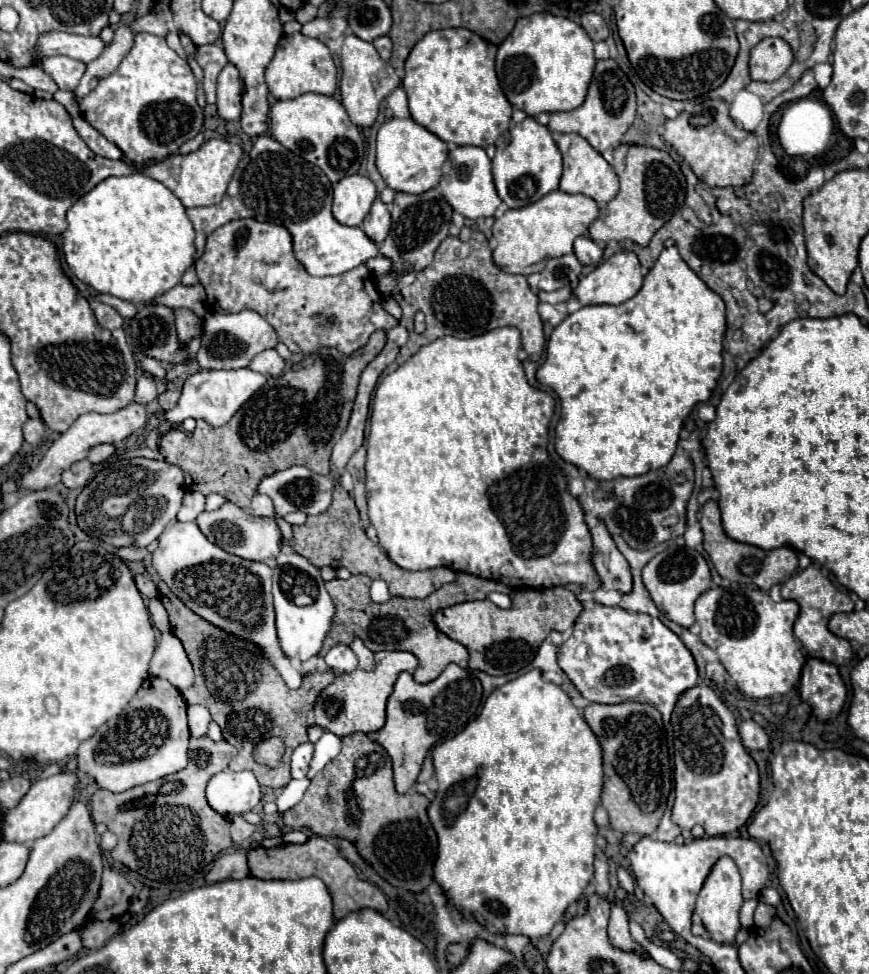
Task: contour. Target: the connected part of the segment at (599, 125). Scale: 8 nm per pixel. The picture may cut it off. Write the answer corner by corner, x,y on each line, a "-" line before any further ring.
605,59
605,61
597,61
585,103
573,111
553,113
547,127
549,131
577,133
583,139
587,139
595,151
603,153
621,143
633,119
635,119
635,89
627,79
627,75
619,69
619,65
613,59

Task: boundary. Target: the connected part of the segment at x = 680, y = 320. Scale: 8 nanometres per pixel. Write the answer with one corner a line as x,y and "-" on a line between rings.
667,239
659,259
655,261
655,265
645,275
643,285
641,285
641,289
639,289
639,293
635,297
631,297
629,301
625,301
621,305
587,305
587,307
581,307
579,311
567,315
553,329
553,333
549,337
547,359
537,369
537,381
541,385
551,387
561,399
561,407
563,407
561,409
561,421
559,421
559,425
555,429
555,449
557,449
559,457
565,463
571,463
571,465
583,469
595,481
613,481
617,477
637,477
637,475
643,475
643,473
647,473
651,469
665,467
671,461
673,453
675,453
679,431
683,427
685,417
691,413
691,409
697,403
705,403
711,397
711,393
713,393
713,389
717,385
717,379
719,379
721,369
723,369
723,357
721,357
723,335
725,335
725,303
723,303
723,299
715,291
711,291
689,269
689,265
681,259
681,255
679,255
679,251
675,247
675,241

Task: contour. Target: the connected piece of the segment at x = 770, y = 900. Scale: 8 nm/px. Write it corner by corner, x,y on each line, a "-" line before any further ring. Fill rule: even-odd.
772,887
764,888
760,892
760,900
763,902
776,907
781,902
781,897
776,889

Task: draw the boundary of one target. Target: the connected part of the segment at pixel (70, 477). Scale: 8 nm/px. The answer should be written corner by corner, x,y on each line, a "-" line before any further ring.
87,459
73,463
69,469
63,471
63,485
67,489
75,489
75,487
85,487
85,483
89,481
89,477
93,475
93,467

